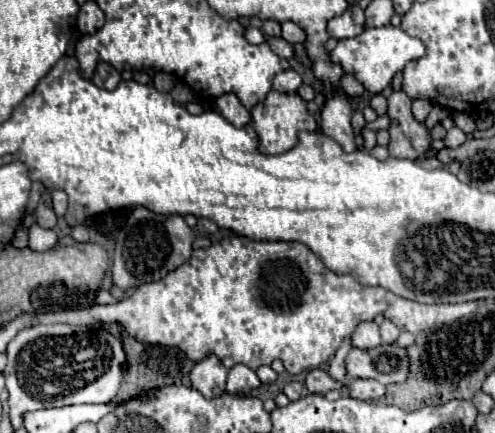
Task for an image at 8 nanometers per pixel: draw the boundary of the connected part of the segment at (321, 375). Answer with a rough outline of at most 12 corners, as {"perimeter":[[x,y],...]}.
{"perimeter":[[314,368],[306,374],[306,388],[312,394],[344,390],[328,372]]}

